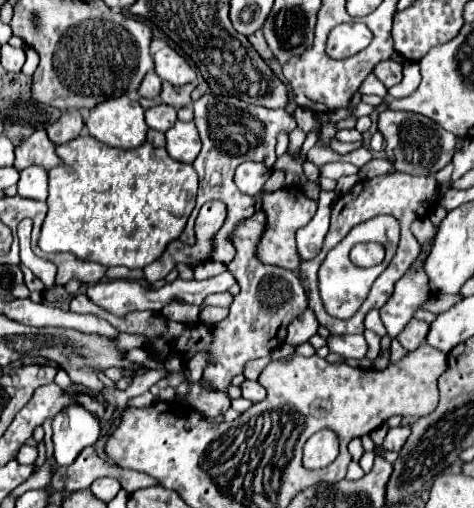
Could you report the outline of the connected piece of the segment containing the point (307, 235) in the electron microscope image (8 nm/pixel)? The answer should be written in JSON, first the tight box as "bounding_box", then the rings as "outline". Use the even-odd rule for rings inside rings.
{"bounding_box":[296,192,336,260],"outline":[[[320,192],[320,200],[318,200],[318,212],[314,214],[314,218],[298,230],[296,234],[296,242],[298,242],[298,254],[302,260],[310,260],[314,258],[314,254],[320,252],[324,236],[328,232],[328,222],[330,222],[330,210],[332,210],[332,202],[334,202],[336,194],[334,192]]]}

